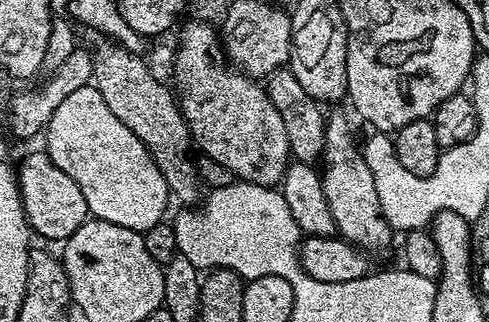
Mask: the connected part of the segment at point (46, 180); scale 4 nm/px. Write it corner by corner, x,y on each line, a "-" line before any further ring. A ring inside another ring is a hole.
45,150
28,153
23,158
22,165
17,166
16,177
22,209
35,237
43,236
46,240
65,242
69,236
76,234
76,230
80,230
80,226
86,223
91,215
83,191
68,174
64,174
59,166
52,162

